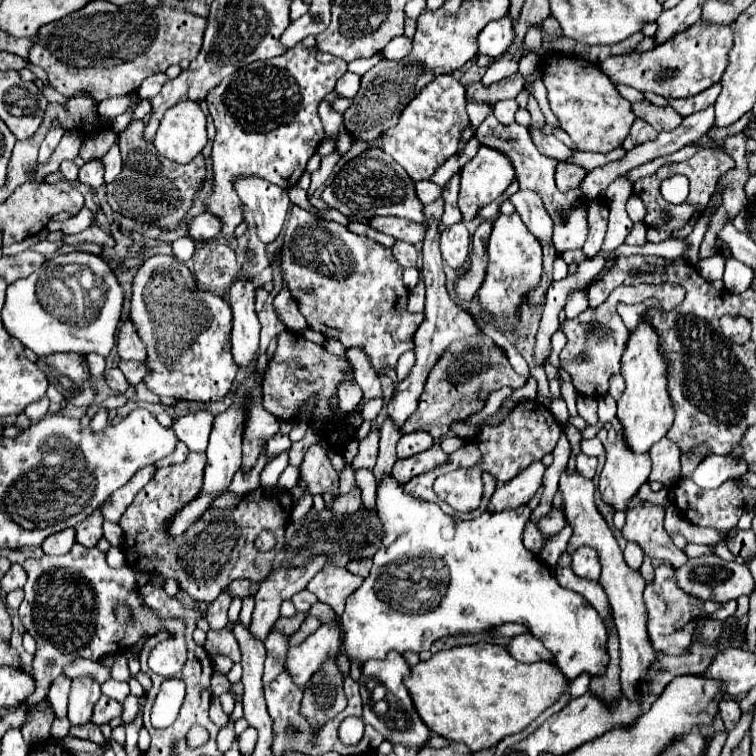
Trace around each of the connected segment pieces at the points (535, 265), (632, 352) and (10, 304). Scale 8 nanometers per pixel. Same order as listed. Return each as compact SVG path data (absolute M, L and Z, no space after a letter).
M517 213L513 215L499 215L493 221L493 233L489 239L489 267L485 281L481 285L479 301L485 311L503 317L509 323L517 323L517 307L521 305L523 295L533 291L541 279L541 245L531 235Z
M641 323L627 343L623 353L625 391L617 401L617 419L621 425L621 437L633 453L647 453L653 443L663 439L673 423L673 407L667 395L667 359L659 353L659 337L655 329Z
M73 251L45 261L35 273L9 285L3 307L3 327L39 357L71 351L107 357L115 345L121 305L123 289L113 269L99 255Z

